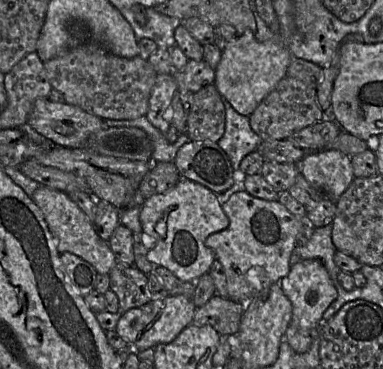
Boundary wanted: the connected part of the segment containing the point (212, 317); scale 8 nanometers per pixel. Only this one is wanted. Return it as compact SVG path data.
M215 294L203 306L196 308L193 324L211 325L221 336L236 335L243 312L244 305Z

